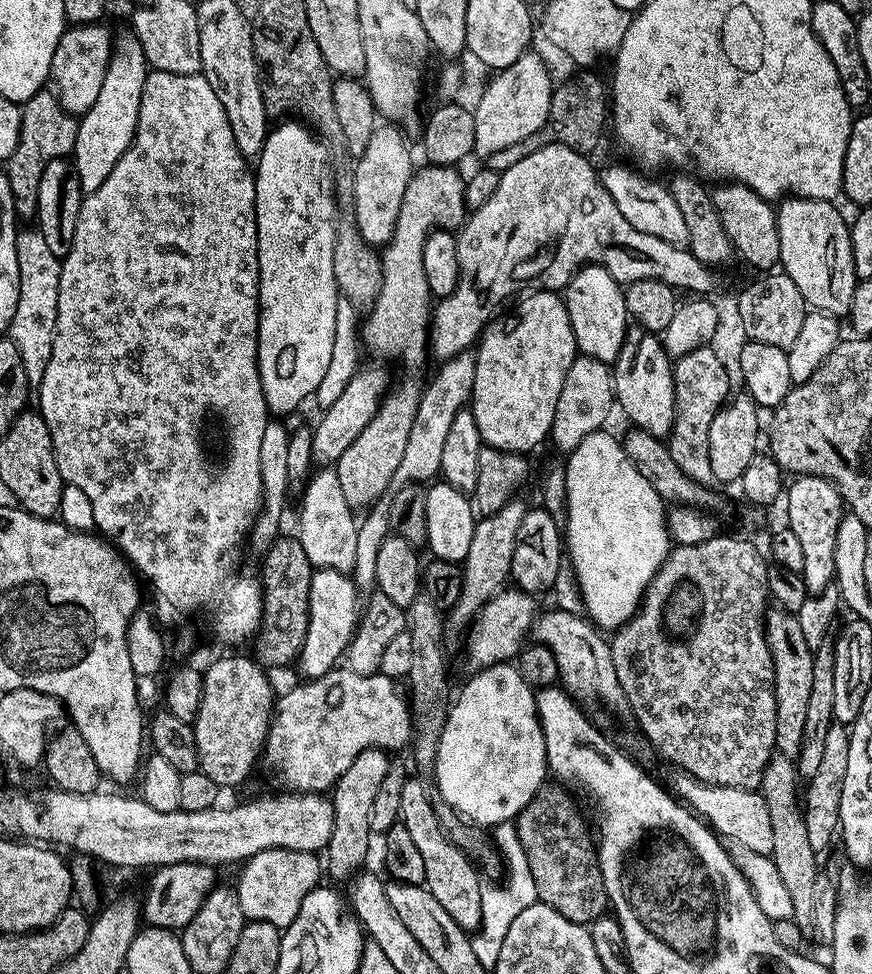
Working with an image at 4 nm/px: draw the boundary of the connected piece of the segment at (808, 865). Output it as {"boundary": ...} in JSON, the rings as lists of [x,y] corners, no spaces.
{"boundary":[[[773,754],[770,759],[768,759],[768,765],[764,768],[764,776],[760,780],[759,791],[763,792],[764,797],[766,798],[766,806],[770,810],[770,822],[774,829],[774,850],[772,851],[771,858],[774,862],[774,866],[778,866],[778,874],[782,878],[782,882],[786,885],[786,890],[790,890],[790,902],[792,903],[792,914],[793,917],[800,925],[800,927],[804,930],[811,929],[812,927],[812,910],[811,910],[811,886],[814,885],[815,877],[818,873],[818,866],[816,866],[816,856],[818,856],[817,849],[812,848],[809,843],[809,839],[807,838],[806,832],[806,822],[804,821],[804,813],[802,811],[801,805],[798,803],[798,796],[796,800],[796,780],[798,781],[798,769],[794,763],[793,757],[790,756],[782,756],[779,754]]]}

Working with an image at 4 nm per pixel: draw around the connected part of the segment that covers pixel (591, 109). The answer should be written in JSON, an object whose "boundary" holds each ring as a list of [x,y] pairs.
{"boundary":[[[584,70],[581,76],[572,76],[564,85],[557,87],[552,93],[552,105],[548,115],[548,123],[530,138],[522,138],[522,142],[514,142],[506,150],[498,150],[498,154],[490,154],[486,158],[486,166],[495,172],[504,172],[514,162],[522,162],[526,154],[534,154],[545,142],[555,141],[573,148],[575,152],[592,154],[600,144],[600,135],[606,132],[606,117],[610,112],[610,100],[606,95],[606,84],[595,76],[594,71]]]}

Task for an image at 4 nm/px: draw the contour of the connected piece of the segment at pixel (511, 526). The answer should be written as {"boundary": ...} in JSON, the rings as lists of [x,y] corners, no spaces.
{"boundary":[[[513,498],[506,506],[502,506],[502,510],[477,519],[474,538],[470,538],[470,550],[462,562],[460,593],[456,605],[450,609],[451,627],[453,624],[461,630],[467,629],[476,615],[484,609],[485,602],[505,587],[506,581],[512,575],[514,542],[518,538],[518,526],[522,526],[525,511],[526,504],[520,498]]]}

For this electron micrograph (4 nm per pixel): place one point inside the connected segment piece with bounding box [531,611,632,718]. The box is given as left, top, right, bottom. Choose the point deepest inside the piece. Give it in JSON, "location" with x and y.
{"location":[585,662]}

